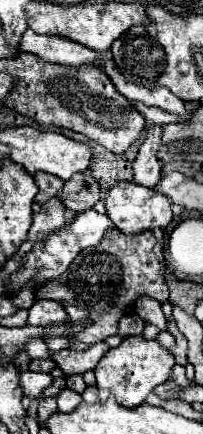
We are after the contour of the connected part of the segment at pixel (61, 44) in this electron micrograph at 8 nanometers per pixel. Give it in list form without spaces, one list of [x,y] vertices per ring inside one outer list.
[[[28,28],[22,34],[22,44],[18,48],[22,48],[22,52],[36,54],[42,60],[48,60],[52,64],[74,66],[74,68],[82,64],[96,64],[96,60],[108,58],[104,52],[94,52],[74,40],[66,40],[64,36],[36,34],[32,32],[32,28]]]

